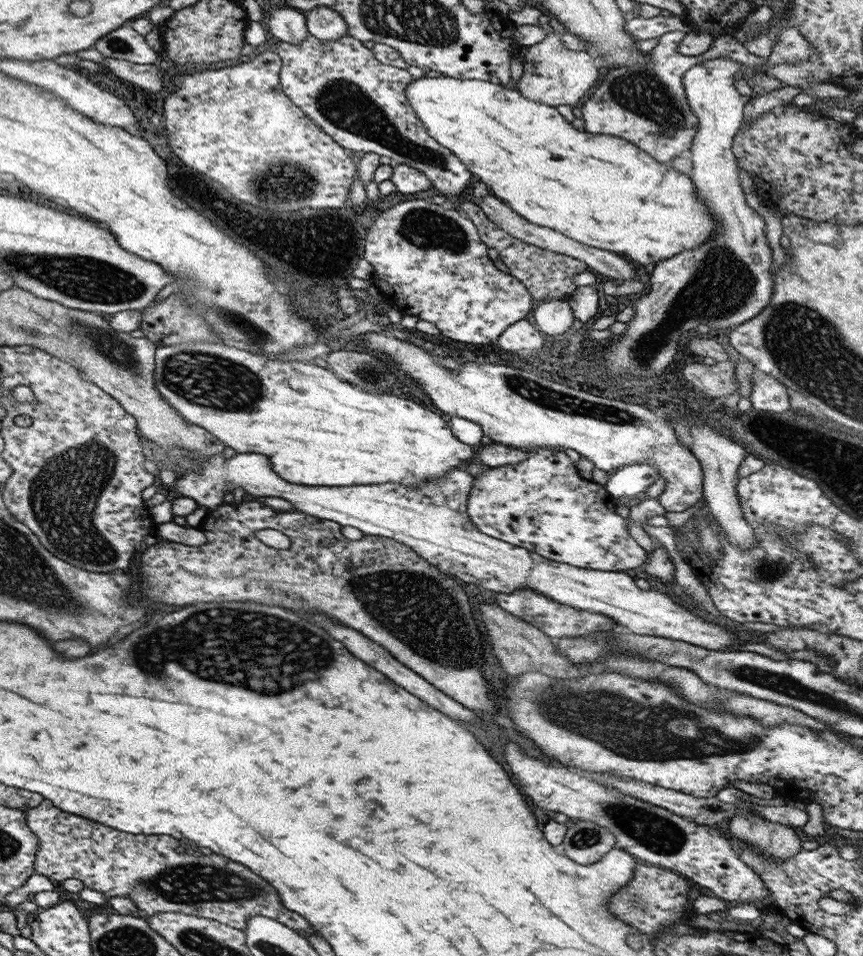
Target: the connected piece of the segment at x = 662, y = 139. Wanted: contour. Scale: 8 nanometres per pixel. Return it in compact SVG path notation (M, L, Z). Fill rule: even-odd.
M678 31L667 32L657 38L657 45L647 53L645 64L631 64L621 68L611 68L607 71L601 84L581 104L581 115L585 122L585 130L593 134L609 134L617 138L631 138L637 148L645 150L649 156L657 158L659 162L667 162L675 156L686 155L691 145L691 139L697 131L697 120L689 109L684 94L681 77L689 67L717 57L727 56L731 61L751 67L759 60L754 54L747 52L743 44L731 35L719 36L705 52L698 55L682 55L677 52L677 46L682 42L684 34ZM611 118L621 122L611 124Z

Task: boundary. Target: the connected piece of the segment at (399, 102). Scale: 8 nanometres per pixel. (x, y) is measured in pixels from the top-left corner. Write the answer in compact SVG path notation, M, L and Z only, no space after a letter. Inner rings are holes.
M308 34L307 38L297 45L279 42L274 52L280 58L278 77L285 96L341 148L356 155L373 152L377 156L388 156L392 164L414 168L422 172L429 179L431 186L436 188L439 194L447 197L449 202L457 199L459 193L465 190L471 173L451 151L427 134L405 97L405 88L412 80L407 71L381 64L360 41L348 35L336 42L324 42L317 41L317 38Z

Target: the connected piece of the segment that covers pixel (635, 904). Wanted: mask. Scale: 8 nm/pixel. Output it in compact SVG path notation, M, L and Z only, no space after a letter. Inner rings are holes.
M637 862L633 870L631 880L615 892L615 896L609 896L609 910L615 914L615 918L621 918L625 924L639 928L640 932L659 932L677 925L685 920L684 907L687 904L687 889L689 882L679 874L649 865L644 862Z

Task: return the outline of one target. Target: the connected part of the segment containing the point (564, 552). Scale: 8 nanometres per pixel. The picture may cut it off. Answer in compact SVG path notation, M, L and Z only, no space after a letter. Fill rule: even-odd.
M533 447L526 451L526 458L518 464L511 464L510 466L495 466L489 467L489 470L479 474L476 478L472 478L471 489L465 501L466 516L471 520L471 524L487 534L491 538L507 542L510 545L521 547L529 552L533 552L555 562L562 562L566 565L576 566L577 568L587 568L589 570L604 570L604 571L624 571L637 568L646 560L646 553L637 545L637 543L629 536L629 530L625 526L622 518L617 516L615 511L614 497L604 490L603 485L594 483L592 480L584 480L579 476L576 464L573 464L569 458L564 454L563 450L549 449L547 447Z

